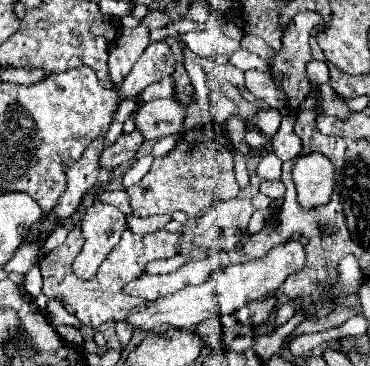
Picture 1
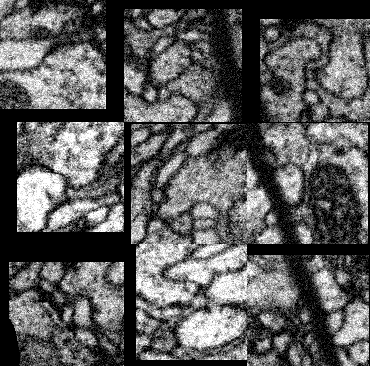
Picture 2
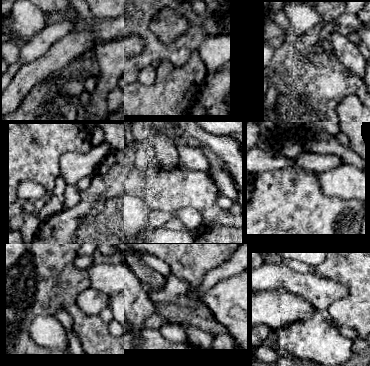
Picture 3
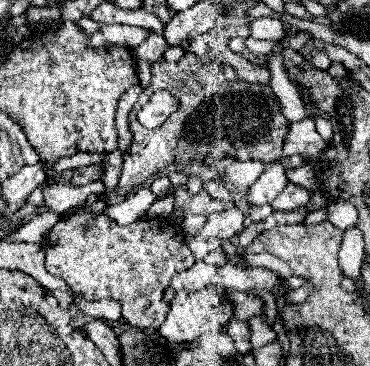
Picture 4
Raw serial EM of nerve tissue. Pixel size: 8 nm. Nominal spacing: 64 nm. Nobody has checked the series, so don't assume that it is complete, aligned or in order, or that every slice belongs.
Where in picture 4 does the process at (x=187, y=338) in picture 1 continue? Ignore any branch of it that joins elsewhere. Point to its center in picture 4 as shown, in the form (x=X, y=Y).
(x=191, y=315)

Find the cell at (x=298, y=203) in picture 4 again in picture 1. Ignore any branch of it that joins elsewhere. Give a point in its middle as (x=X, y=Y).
(x=275, y=190)

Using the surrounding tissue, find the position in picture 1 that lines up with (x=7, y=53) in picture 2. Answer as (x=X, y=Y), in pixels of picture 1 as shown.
(x=13, y=71)

